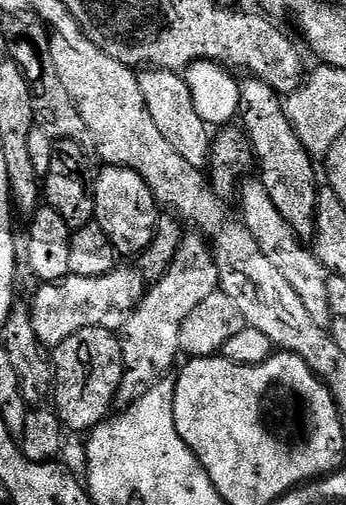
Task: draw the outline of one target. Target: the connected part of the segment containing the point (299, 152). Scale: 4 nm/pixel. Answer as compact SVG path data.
M245 76L240 79L241 87L241 108L240 113L245 114L244 133L249 139L250 147L255 155L256 165L261 166L259 178L264 182L267 192L270 193L271 201L282 213L283 219L291 226L297 237L301 240L312 239L317 228L317 174L313 171L314 159L305 151L299 136L293 131L293 126L287 120L282 95L272 90L263 80L252 76Z

